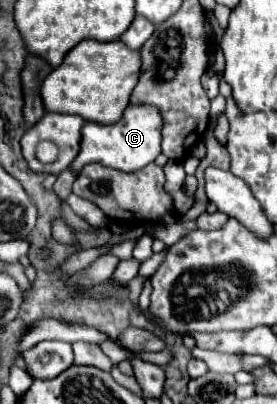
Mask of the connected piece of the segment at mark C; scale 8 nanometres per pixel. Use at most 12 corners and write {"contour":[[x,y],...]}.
{"contour":[[129,104],[109,126],[87,122],[71,170],[141,170],[161,154],[161,112]]}

